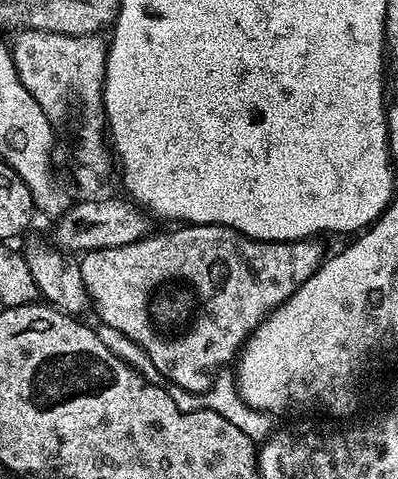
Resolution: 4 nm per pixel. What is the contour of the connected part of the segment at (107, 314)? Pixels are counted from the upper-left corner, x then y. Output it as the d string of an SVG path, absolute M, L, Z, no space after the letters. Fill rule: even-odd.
M212 223L183 225L178 229L180 231L167 231L164 235L151 233L138 239L136 243L121 245L117 249L97 249L86 252L78 260L78 265L81 269L81 277L87 290L90 306L93 311L95 307L100 321L105 326L112 327L113 330L128 335L133 342L139 343L140 349L147 354L148 361L168 379L168 381L166 380L168 384L176 383L183 391L207 391L211 387L211 371L225 366L231 358L234 360L240 354L247 338L261 326L263 320L271 312L276 311L293 293L297 293L297 289L301 289L301 285L305 285L305 281L309 281L309 277L313 277L313 273L319 270L324 262L325 254L323 255L322 249L318 247L318 242L309 239L298 239L292 243L266 243L260 239L251 239L231 227L218 227ZM159 335L164 339L164 343L159 343Z

